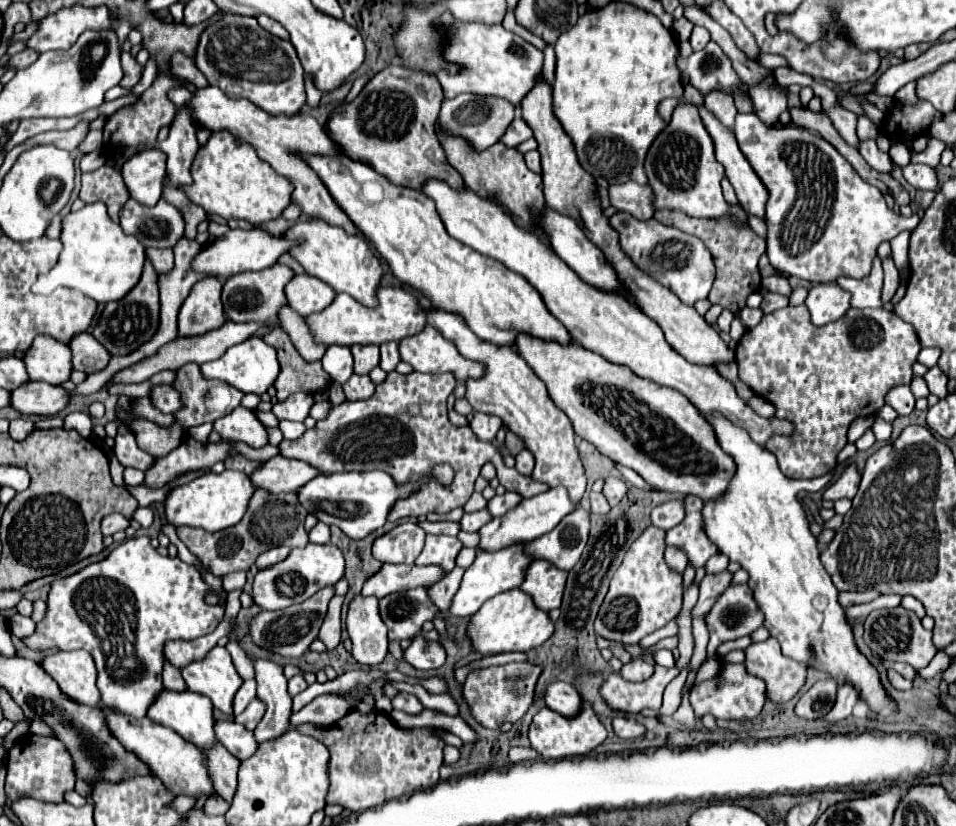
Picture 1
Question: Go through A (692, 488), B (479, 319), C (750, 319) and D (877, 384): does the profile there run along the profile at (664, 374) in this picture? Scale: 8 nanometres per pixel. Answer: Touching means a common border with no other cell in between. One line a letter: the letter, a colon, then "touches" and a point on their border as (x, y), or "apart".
A: touches (640, 376)
B: touches (498, 263)
C: apart
D: touches (781, 434)

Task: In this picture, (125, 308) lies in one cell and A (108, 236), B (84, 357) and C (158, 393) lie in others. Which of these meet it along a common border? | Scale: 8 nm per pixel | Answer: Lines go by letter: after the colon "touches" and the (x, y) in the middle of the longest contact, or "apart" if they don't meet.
A: touches (133, 288)
B: touches (99, 343)
C: apart

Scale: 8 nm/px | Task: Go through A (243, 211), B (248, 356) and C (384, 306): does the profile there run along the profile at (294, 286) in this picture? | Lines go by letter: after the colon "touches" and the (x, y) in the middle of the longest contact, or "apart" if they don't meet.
A: apart
B: apart
C: touches (322, 309)

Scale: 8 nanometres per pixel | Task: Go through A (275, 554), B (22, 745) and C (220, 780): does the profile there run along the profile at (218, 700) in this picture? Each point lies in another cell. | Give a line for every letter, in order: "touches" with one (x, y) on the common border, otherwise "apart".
A: apart
B: apart
C: apart

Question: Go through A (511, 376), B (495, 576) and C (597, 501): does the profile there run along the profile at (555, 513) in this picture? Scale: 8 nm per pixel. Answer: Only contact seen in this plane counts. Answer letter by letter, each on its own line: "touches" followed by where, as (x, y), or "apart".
A: touches (567, 493)
B: touches (500, 549)
C: apart

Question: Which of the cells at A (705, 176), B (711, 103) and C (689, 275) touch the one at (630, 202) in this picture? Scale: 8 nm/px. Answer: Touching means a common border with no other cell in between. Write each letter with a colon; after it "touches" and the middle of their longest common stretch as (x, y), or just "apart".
A: touches (652, 196)
B: apart
C: touches (634, 216)

